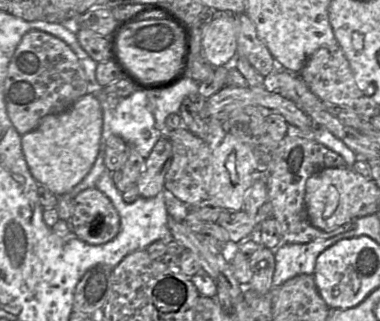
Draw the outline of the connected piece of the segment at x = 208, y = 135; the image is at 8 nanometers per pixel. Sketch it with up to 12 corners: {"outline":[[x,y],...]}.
{"outline":[[196,95],[180,106],[183,126],[213,148],[227,133],[221,121],[192,111]]}

